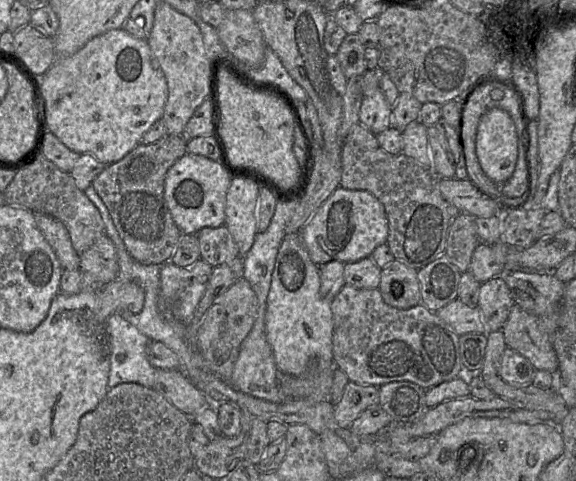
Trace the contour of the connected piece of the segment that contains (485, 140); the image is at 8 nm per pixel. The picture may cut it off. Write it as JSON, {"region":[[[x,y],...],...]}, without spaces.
{"region":[[[502,109],[487,111],[478,123],[476,155],[485,175],[495,184],[503,184],[512,176],[517,161],[515,125]]]}

